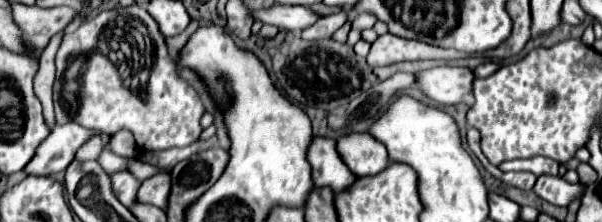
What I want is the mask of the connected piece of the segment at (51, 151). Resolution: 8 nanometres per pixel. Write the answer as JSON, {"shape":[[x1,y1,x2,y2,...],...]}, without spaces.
{"shape":[[69,122,69,124,57,124,51,134,41,142,41,146,37,148,33,160,23,168,23,172,27,176,51,176,57,172,63,172,77,148,94,135,100,135,97,130,87,130,83,126,79,126,77,122]]}

